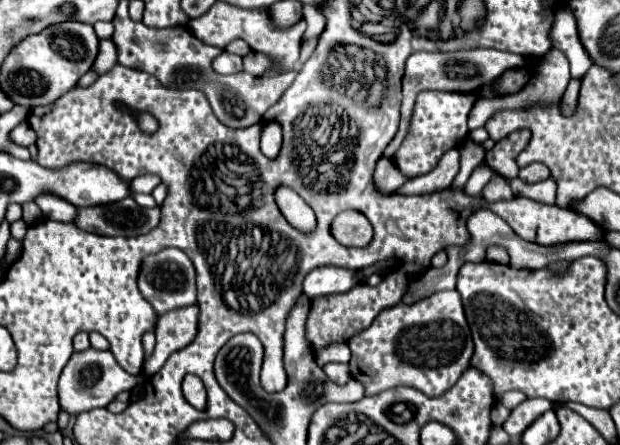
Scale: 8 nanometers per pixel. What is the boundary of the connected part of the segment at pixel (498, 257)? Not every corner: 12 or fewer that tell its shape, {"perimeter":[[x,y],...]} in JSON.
{"perimeter":[[489,247],[487,259],[495,263],[509,263],[503,247]]}

